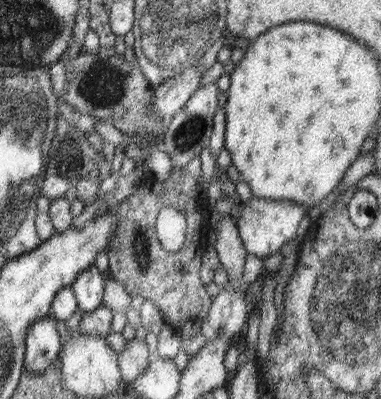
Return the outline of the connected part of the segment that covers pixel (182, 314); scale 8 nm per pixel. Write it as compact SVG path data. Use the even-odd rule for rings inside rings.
M178 175L173 176L165 181L153 182L141 186L128 198L123 200L117 206L109 206L109 216L115 217L115 232L111 236L109 246L106 253L109 261L109 278L118 280L126 288L131 297L141 295L145 301L154 303L155 307L160 311L165 319L165 325L173 326L181 333L181 329L185 321L189 319L203 320L208 316L211 304L214 298L207 291L207 285L201 281L199 271L202 264L202 256L197 248L200 245L200 228L203 221L202 214L196 209L196 192L199 190L197 182L187 181L185 178L180 179ZM163 207L173 207L181 211L185 216L187 231L183 246L176 252L167 252L161 246L161 243L155 239L155 222L156 216Z

